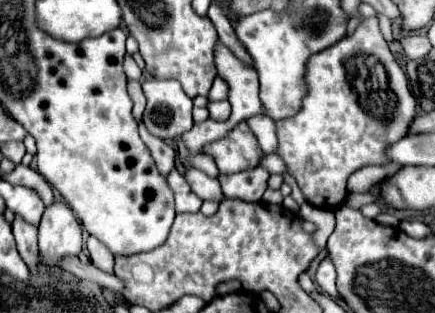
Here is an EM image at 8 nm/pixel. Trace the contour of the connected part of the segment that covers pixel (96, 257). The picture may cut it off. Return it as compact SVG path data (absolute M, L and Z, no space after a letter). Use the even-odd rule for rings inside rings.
M89 236L89 240L87 240L87 250L89 250L89 256L91 256L91 262L99 268L99 270L103 270L103 272L107 272L107 270L113 270L113 254L97 240L97 238L93 238L93 236Z

